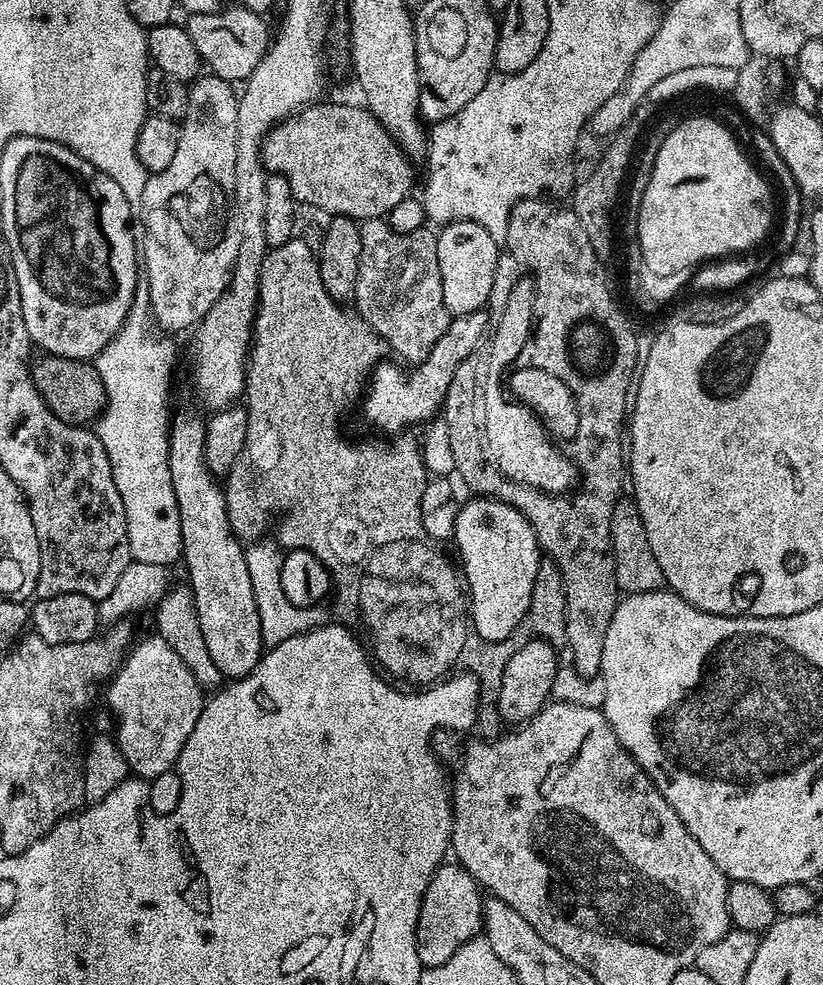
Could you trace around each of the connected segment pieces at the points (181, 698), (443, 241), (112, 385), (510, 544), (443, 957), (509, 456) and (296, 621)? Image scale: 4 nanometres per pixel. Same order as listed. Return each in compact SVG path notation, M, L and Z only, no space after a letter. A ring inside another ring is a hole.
M158 634L151 635L145 640L137 639L129 647L116 675L106 685L108 708L116 715L116 745L120 747L122 758L128 763L129 773L148 782L158 774L173 771L179 765L182 746L186 746L186 738L190 738L190 733L194 731L206 699L205 689L200 687L186 662L182 662L180 655L172 649L170 642L163 640Z
M456 220L439 229L438 270L442 274L442 298L446 302L449 317L479 312L491 301L494 286L494 270L498 266L501 245L478 222Z
M142 272L137 275L134 298L122 326L92 362L99 377L103 379L107 392L107 402L94 422L94 431L110 459L114 484L122 498L123 509L126 510L127 544L130 546L132 560L167 567L175 559L177 561L183 551L181 519L178 518L177 499L174 498L169 468L168 434L172 417L170 384L172 368L176 362L176 346L171 337L156 332L158 333L158 328L150 306L149 276Z
M486 496L468 498L459 505L460 513L454 526L451 539L460 551L460 560L464 563L462 576L466 581L466 592L472 599L471 617L473 626L482 638L492 643L511 641L516 627L525 623L530 610L530 594L534 591L534 578L538 578L538 566L542 559L540 543L536 540L530 522L518 509L501 500L490 500Z
M459 862L441 864L430 878L418 910L416 949L421 965L433 968L445 964L454 950L461 948L467 940L477 939L481 935L483 923L481 885L476 883L476 879Z
M525 278L516 283L506 294L503 301L504 309L500 316L495 317L494 327L490 332L490 341L492 340L492 349L487 349L486 355L490 362L490 370L488 371L488 393L486 394L486 446L488 447L488 459L496 465L498 471L506 474L506 478L510 478L519 484L532 486L534 490L539 492L550 492L553 494L568 494L577 487L578 473L576 471L576 463L567 456L563 451L560 452L555 448L552 436L549 435L544 425L537 419L536 413L523 403L517 402L515 399L509 398L505 393L500 393L499 376L509 371L517 363L516 359L525 355L529 339L532 334L532 325L536 319L536 281L531 278Z
M259 540L251 543L245 549L247 569L250 571L251 585L254 589L254 598L258 607L259 628L265 647L276 647L287 638L296 637L300 633L308 633L312 629L323 628L332 618L331 611L325 605L314 607L296 607L286 594L282 586L284 577L284 558L280 546L270 540Z

